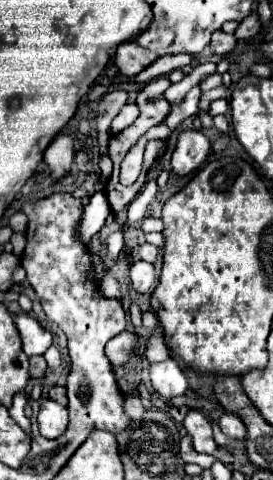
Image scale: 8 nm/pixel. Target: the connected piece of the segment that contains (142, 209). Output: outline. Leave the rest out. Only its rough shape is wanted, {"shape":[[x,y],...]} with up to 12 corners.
{"shape":[[155,178],[127,208],[127,228],[145,218],[151,200],[157,196]]}

